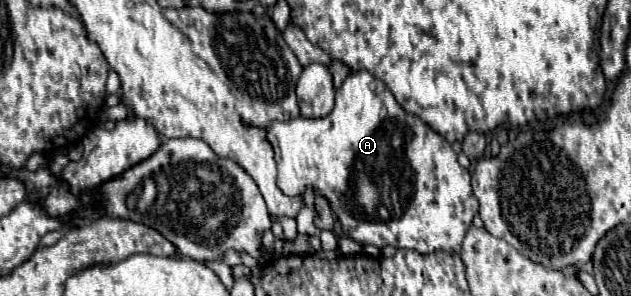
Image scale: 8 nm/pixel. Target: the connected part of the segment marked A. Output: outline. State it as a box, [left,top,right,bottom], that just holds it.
[265,70,477,254]

